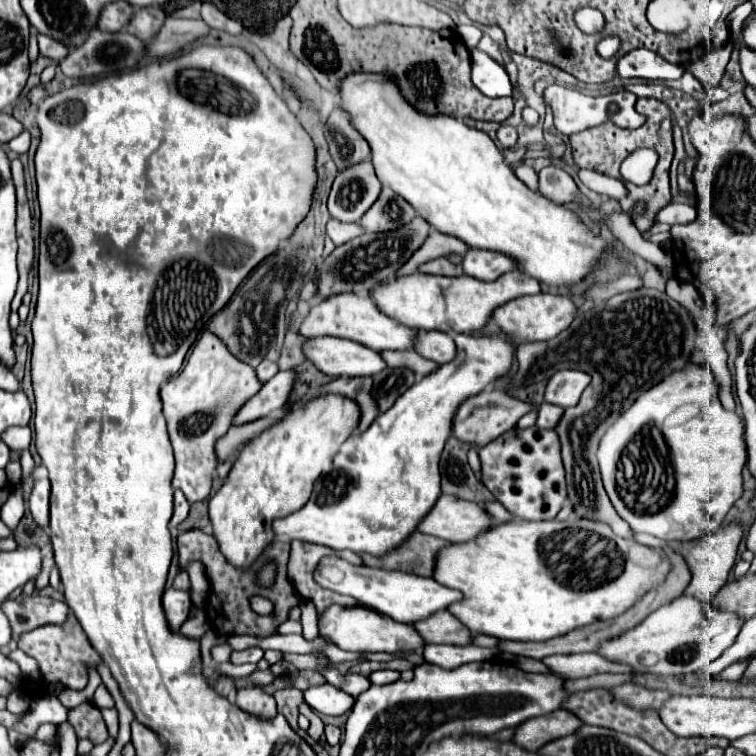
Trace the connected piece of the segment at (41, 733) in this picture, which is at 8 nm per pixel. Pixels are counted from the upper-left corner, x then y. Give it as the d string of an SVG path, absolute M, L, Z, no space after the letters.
M41 724L39 730L33 734L33 738L43 744L51 744L55 740L55 732L57 732L55 724Z

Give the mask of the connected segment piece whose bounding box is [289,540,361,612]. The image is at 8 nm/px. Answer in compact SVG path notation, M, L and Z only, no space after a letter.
M291 542L291 558L289 558L289 580L293 582L293 586L297 588L301 598L311 600L317 606L317 612L323 612L329 604L341 604L341 606L357 606L357 602L349 596L341 596L335 592L329 592L321 586L315 584L313 580L313 572L317 562L327 556L327 554L335 554L345 558L351 564L361 564L361 558L351 552L351 550L341 550L341 552L333 552L325 546L317 546L317 544L307 544L307 542Z

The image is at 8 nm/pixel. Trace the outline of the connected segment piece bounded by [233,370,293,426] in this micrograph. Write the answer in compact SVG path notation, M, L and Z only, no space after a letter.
M291 370L277 372L273 376L273 380L265 382L261 386L261 390L255 396L251 396L237 410L237 414L233 418L233 424L241 426L241 424L247 424L251 420L259 420L259 418L265 418L265 416L271 416L271 414L279 412L289 398L291 384L293 384L293 372Z

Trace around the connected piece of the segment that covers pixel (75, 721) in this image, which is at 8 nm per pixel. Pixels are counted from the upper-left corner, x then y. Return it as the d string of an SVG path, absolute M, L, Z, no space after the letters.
M81 704L69 712L69 722L73 724L79 738L89 736L93 744L101 744L107 740L109 732L105 726L105 720L97 706L93 704Z

